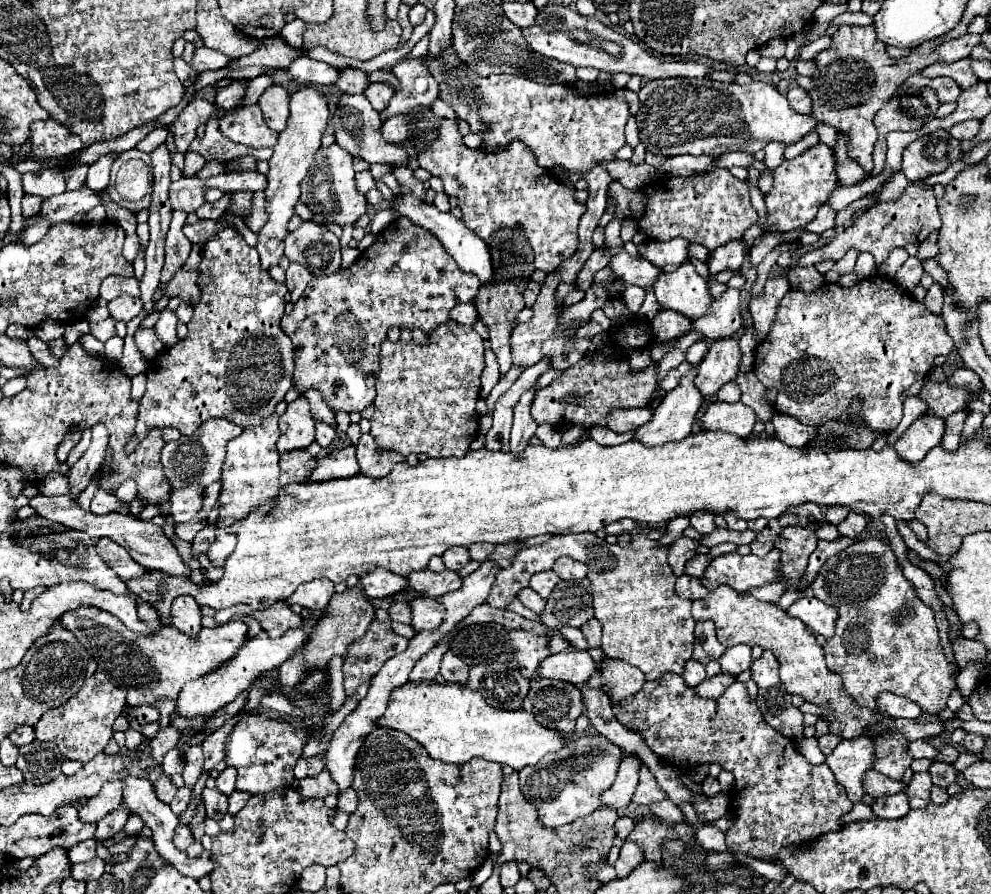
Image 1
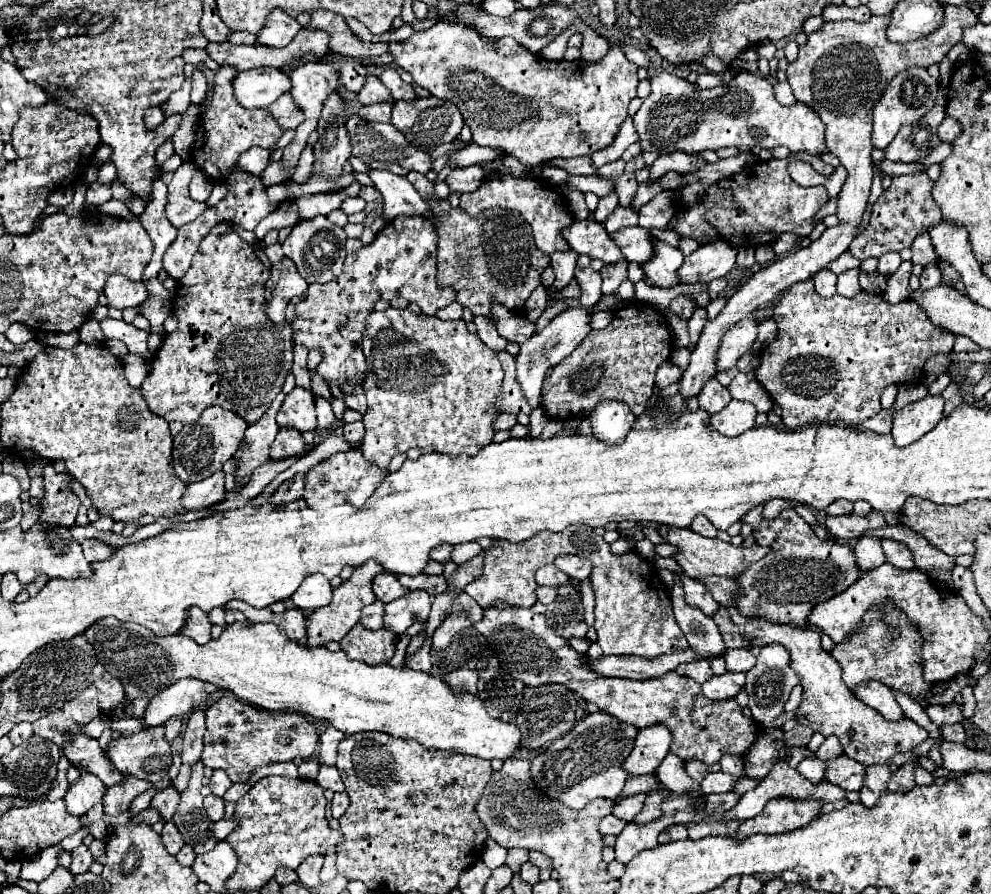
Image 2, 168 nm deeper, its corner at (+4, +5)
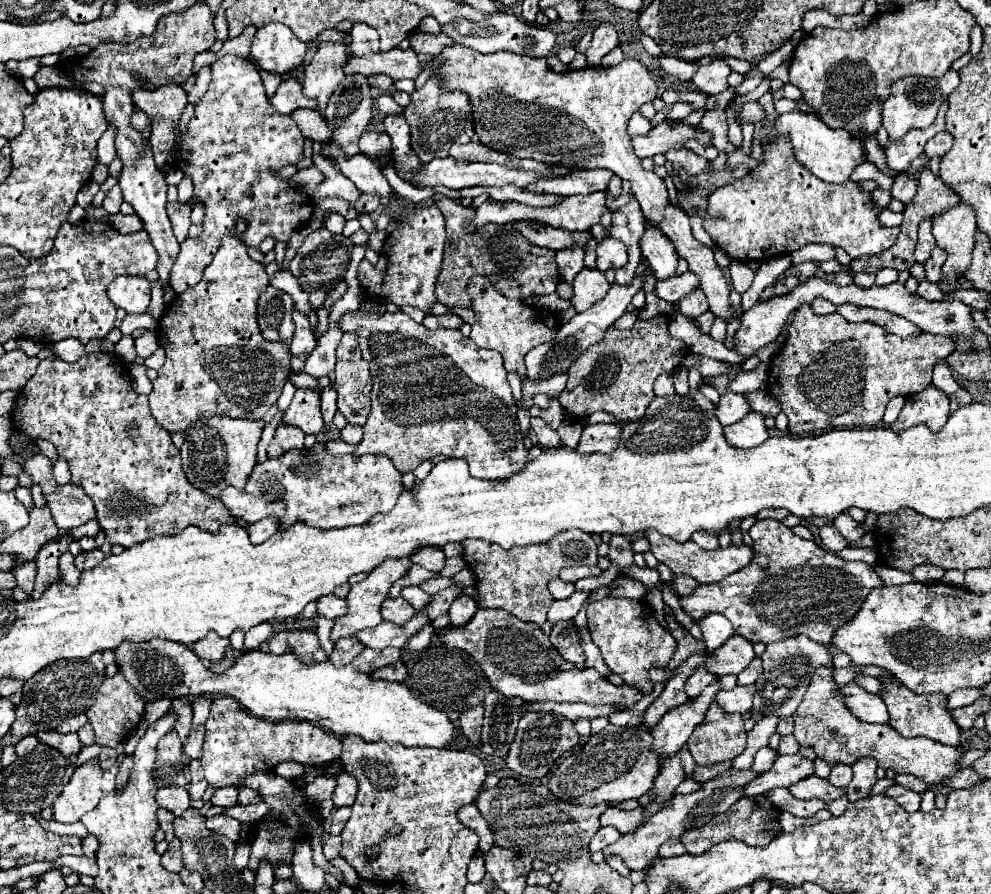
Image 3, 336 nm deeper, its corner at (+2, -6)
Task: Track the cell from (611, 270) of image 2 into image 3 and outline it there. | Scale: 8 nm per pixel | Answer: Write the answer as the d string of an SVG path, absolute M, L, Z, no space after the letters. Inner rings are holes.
M632 198L626 206L612 212L612 224L610 224L610 236L618 238L626 244L628 250L628 264L622 270L616 270L616 284L628 284L634 274L636 266L640 264L640 236L646 230L646 218L640 212L640 204L636 204L636 198Z

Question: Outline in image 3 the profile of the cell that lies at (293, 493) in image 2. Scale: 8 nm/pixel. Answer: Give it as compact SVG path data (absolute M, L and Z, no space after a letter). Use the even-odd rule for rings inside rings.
M264 518L256 524L250 524L246 530L248 530L252 544L262 544L264 540L268 540L278 530L278 520L276 518Z

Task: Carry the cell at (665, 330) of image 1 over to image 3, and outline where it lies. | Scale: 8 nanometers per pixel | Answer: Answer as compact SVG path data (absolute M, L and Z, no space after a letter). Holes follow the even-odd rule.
M698 288L696 292L692 292L690 296L684 296L684 300L680 300L680 312L688 318L696 318L700 314L704 314L708 310L708 302L706 302L706 296L704 292Z

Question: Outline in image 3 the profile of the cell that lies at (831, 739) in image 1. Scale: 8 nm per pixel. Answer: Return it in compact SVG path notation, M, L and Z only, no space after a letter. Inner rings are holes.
M838 764L832 768L832 774L828 778L828 782L836 788L846 788L852 780L852 768L850 766L844 766L844 764Z

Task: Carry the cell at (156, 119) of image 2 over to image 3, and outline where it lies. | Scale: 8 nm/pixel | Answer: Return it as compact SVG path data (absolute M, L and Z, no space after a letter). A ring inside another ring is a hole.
M136 107L131 117L131 125L138 131L142 131L150 125L150 119L142 110Z

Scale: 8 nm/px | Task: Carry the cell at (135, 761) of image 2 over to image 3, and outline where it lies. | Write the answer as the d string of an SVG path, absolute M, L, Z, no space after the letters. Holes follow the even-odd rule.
M176 730L164 734L158 742L158 758L156 758L158 780L162 786L186 786L184 778L184 756L182 756L182 742L176 736Z

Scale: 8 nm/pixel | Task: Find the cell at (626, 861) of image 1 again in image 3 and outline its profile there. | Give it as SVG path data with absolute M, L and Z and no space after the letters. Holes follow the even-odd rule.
M748 768L748 770L732 770L732 772L728 770L728 772L712 778L710 782L706 782L698 792L692 792L692 794L686 794L686 796L674 796L672 804L668 808L664 808L658 814L654 814L636 832L620 836L620 840L616 840L616 844L610 846L608 854L618 854L632 870L642 870L644 866L648 866L650 860L654 860L658 856L660 844L664 844L670 838L680 838L686 830L700 828L710 818L714 818L716 814L726 812L736 800L740 800L740 788L744 788L744 784L750 784L756 776L760 776L760 774L754 772L752 768Z

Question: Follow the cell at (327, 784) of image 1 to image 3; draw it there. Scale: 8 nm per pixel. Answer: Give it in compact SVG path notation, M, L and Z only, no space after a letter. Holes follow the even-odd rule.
M340 774L340 776L338 776L336 790L334 790L334 794L332 794L334 806L336 806L336 808L340 808L340 806L352 806L354 800L356 800L356 792L358 792L356 778L354 778L354 776L348 776L348 774Z

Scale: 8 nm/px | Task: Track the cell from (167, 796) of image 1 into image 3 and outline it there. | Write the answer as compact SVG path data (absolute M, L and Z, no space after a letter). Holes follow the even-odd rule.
M164 808L158 810L158 824L160 824L162 832L166 834L166 842L172 842L172 838L174 838L172 820L174 820L174 814L172 814L172 812L168 812L168 810L164 810Z

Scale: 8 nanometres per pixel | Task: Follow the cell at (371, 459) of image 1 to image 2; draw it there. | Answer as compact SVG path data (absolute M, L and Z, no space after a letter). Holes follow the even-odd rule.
M360 421L344 425L344 439L352 445L352 449L356 449L356 451L360 449L362 437L364 437L364 425Z

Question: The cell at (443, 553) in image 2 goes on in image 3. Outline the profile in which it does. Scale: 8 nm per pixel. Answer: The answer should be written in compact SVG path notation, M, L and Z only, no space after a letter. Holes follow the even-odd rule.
M422 548L420 552L416 552L416 556L410 558L414 564L420 564L424 566L426 570L432 570L432 572L440 572L444 568L444 562L446 562L446 556L440 548Z

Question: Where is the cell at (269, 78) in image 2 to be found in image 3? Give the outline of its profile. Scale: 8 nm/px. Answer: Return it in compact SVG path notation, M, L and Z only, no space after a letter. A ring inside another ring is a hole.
M294 78L282 80L276 96L270 102L280 114L292 114L298 108L316 108L316 100L308 100L302 94L302 84Z

